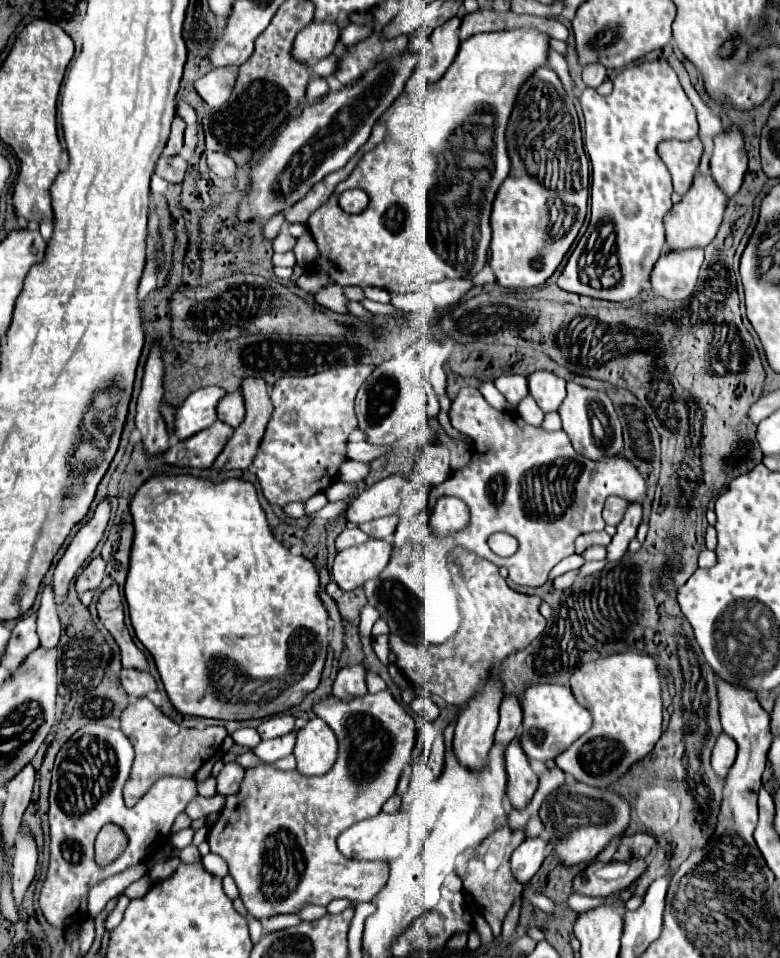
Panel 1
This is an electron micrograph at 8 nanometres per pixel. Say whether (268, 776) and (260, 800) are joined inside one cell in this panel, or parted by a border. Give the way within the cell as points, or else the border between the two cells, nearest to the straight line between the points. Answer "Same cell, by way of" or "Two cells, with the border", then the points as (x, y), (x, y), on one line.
Same cell, by way of (267, 788)

